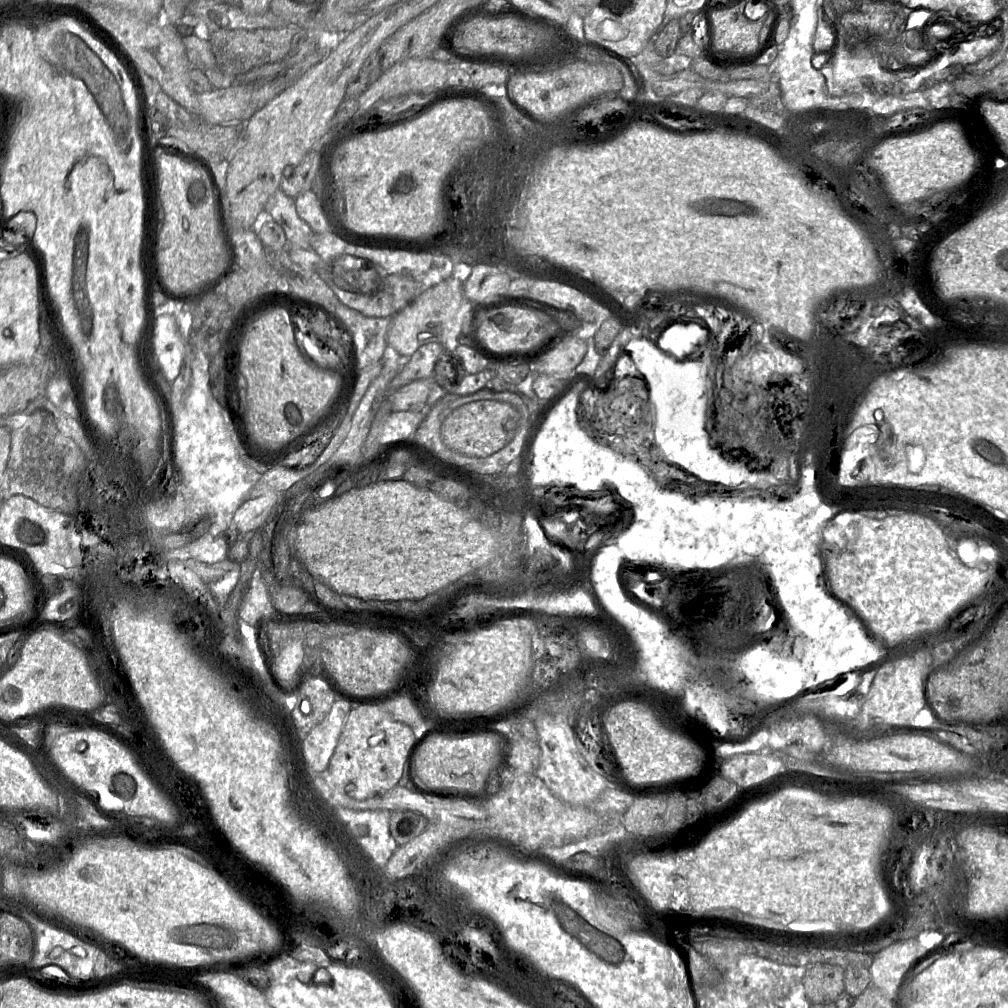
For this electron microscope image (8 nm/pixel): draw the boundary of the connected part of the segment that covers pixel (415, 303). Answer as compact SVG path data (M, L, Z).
M452 276L428 288L401 311L392 316L387 345L401 357L410 357L420 346L438 342L447 351L455 351L460 334L466 334L474 307L463 292L463 282Z

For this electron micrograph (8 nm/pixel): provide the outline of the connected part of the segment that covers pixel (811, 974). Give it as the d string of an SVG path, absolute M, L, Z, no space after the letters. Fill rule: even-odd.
M816 964L806 968L802 984L811 1004L834 1003L844 993L844 969L842 967Z

